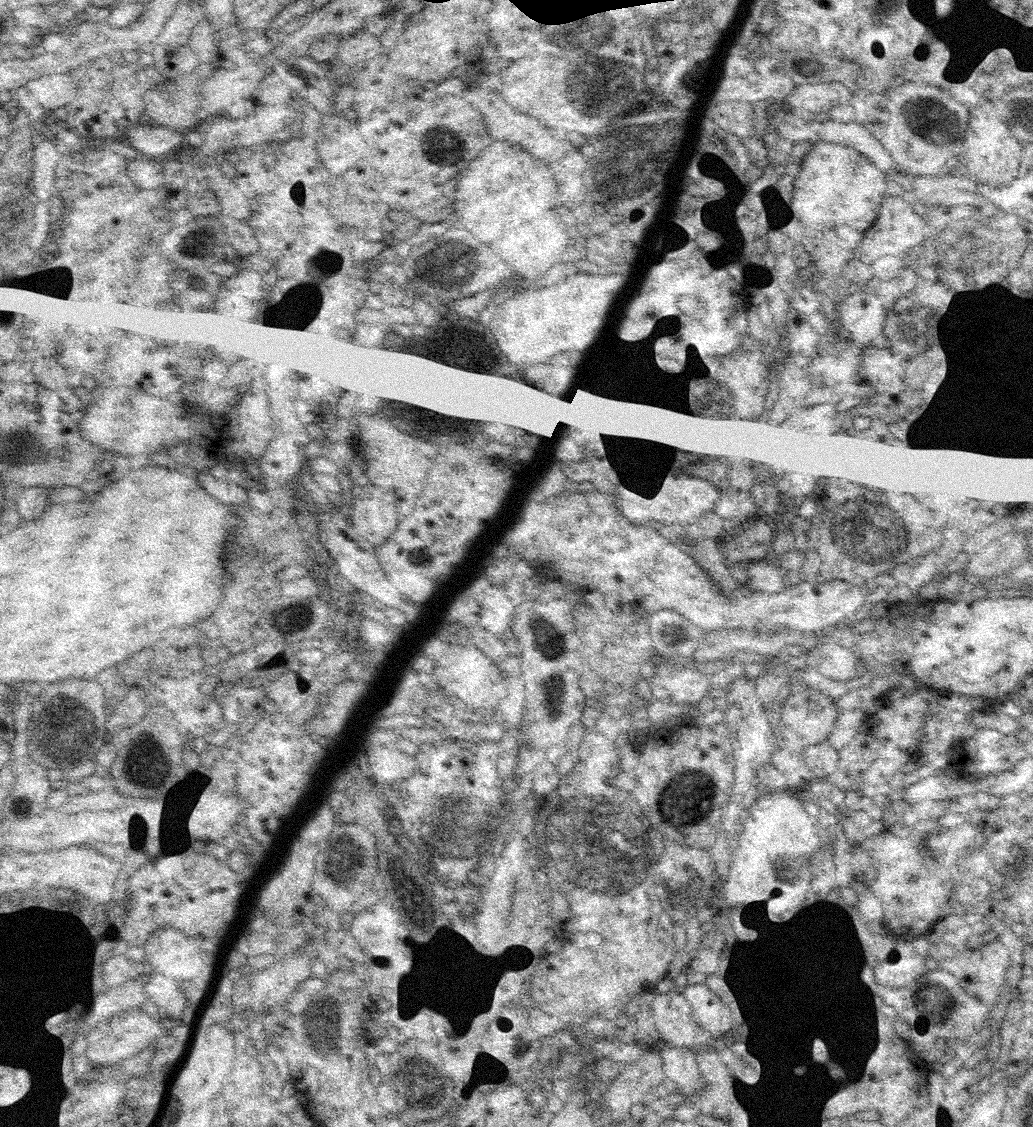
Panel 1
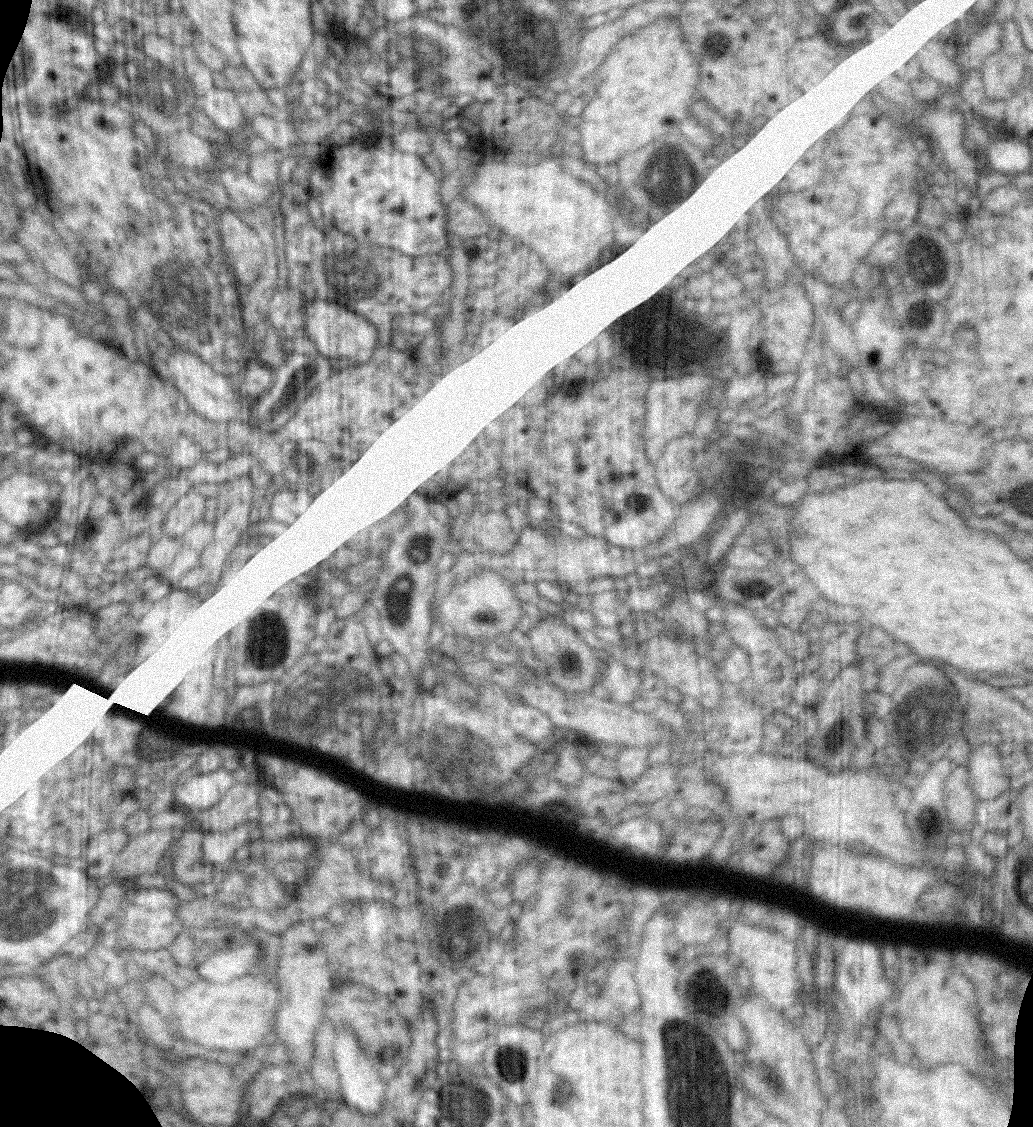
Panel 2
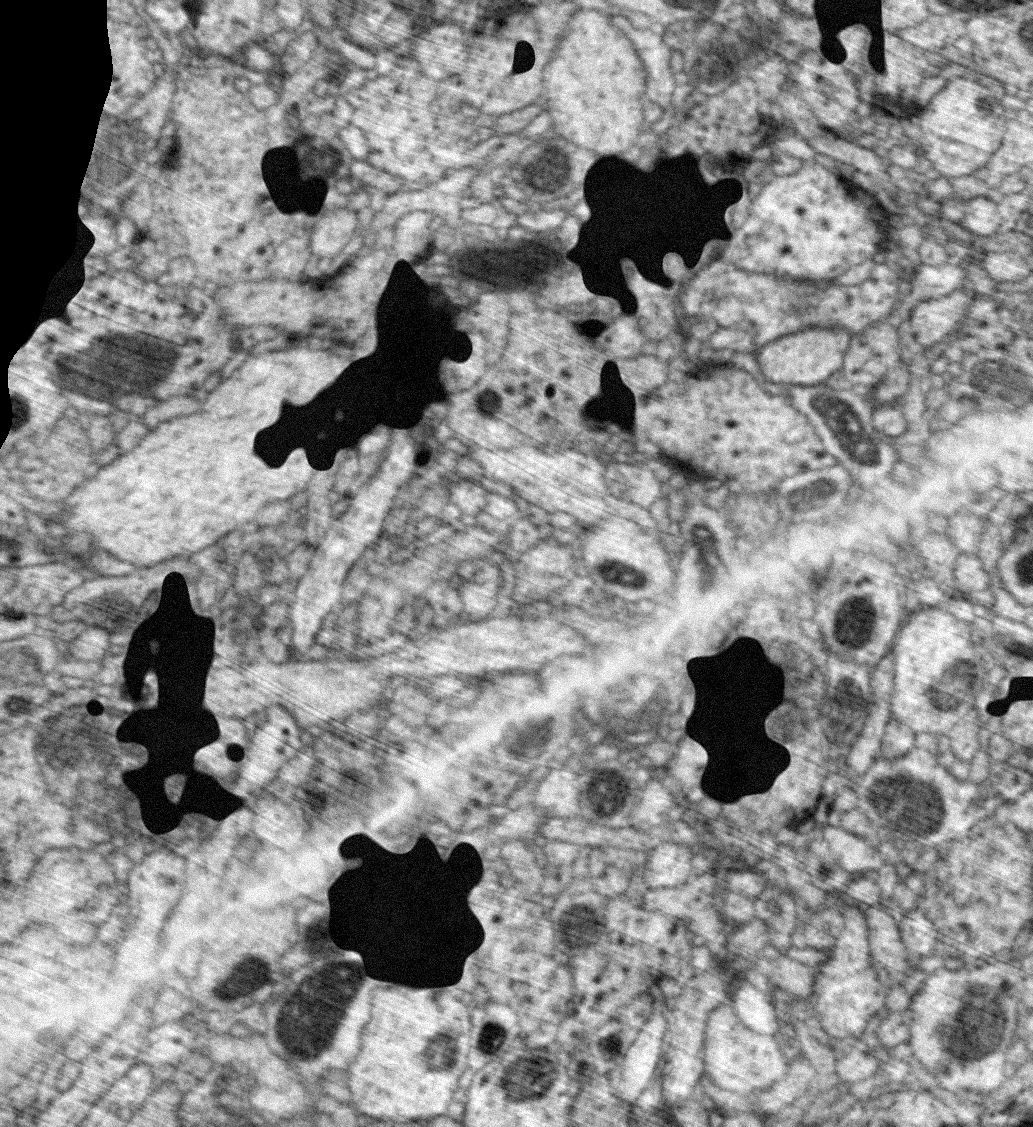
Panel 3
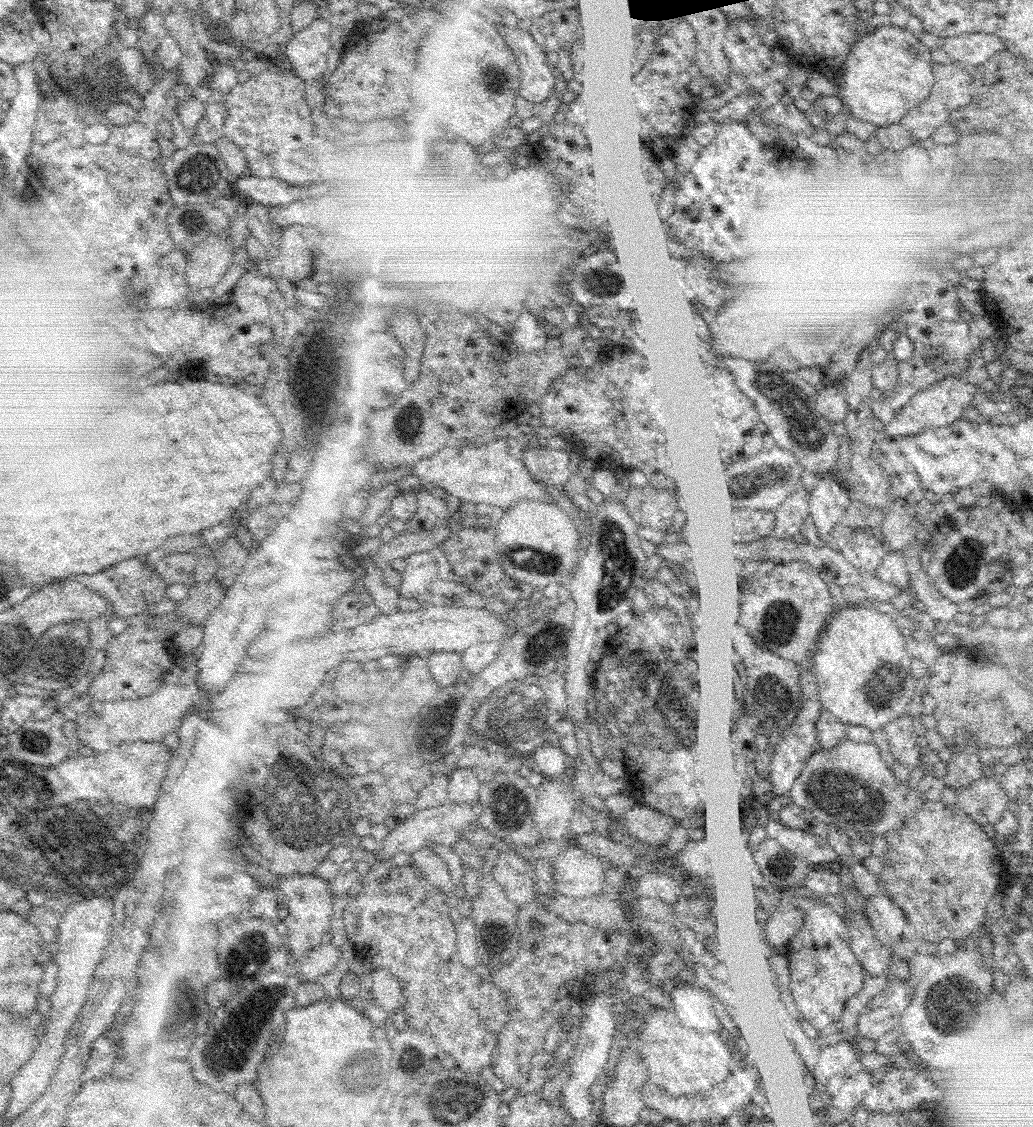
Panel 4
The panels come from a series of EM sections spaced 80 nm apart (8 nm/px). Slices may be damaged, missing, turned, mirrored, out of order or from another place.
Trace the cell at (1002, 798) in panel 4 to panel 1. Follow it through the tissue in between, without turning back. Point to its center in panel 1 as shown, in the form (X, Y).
(901, 972)

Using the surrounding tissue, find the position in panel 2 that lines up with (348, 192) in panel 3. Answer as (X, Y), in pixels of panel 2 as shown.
(879, 292)

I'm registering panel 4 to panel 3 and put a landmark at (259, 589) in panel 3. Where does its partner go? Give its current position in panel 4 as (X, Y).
(165, 614)

